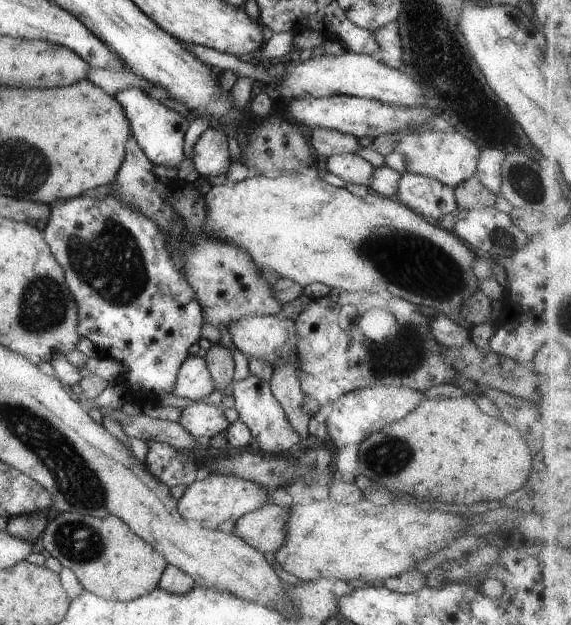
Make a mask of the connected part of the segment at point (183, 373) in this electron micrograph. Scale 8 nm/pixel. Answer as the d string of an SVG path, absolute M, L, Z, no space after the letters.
M190 355L179 368L171 394L201 402L201 399L211 395L215 389L216 383L205 358Z

